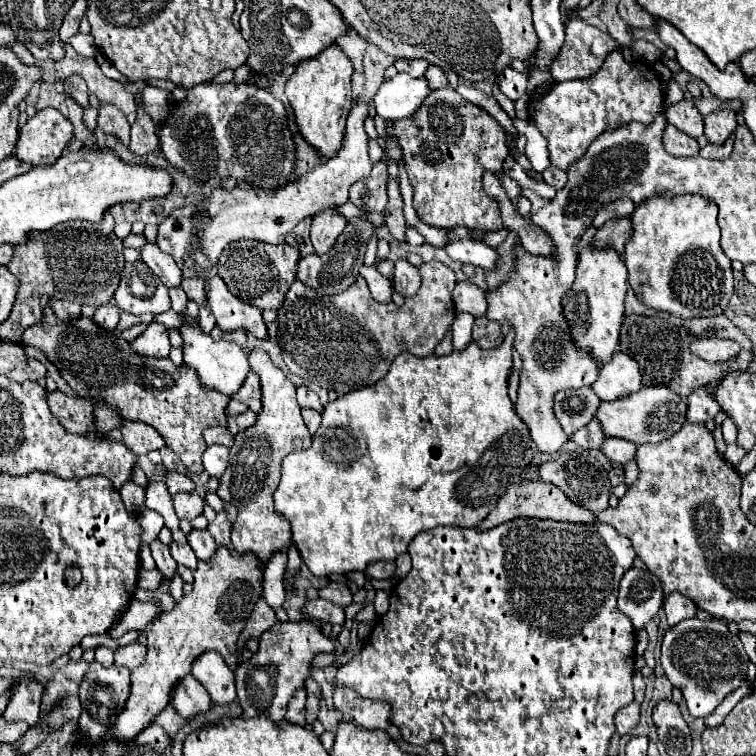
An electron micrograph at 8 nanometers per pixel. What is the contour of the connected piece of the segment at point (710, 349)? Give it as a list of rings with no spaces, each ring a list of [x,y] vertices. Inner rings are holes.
[[[703,337],[699,341],[699,347],[697,347],[697,341],[693,341],[689,345],[689,349],[691,349],[691,353],[699,355],[701,359],[705,359],[709,363],[729,361],[729,359],[737,357],[741,351],[739,343],[729,341],[729,339],[721,339],[721,337]]]

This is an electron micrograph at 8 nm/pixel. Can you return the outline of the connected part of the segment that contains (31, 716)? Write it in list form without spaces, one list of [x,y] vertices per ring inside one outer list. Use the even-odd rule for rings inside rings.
[[[19,679],[11,689],[11,699],[7,703],[7,709],[3,717],[7,721],[27,721],[31,727],[39,719],[41,711],[41,701],[43,701],[43,681],[33,681],[31,679]]]

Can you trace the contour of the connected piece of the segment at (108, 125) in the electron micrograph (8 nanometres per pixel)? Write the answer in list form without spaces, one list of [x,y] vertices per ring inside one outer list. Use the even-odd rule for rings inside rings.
[[[101,103],[99,107],[99,129],[109,135],[119,137],[123,143],[129,143],[129,123],[127,117],[111,103]]]

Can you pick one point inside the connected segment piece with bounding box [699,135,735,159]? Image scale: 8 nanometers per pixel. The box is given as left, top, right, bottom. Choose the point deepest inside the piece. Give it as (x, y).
(722, 151)

